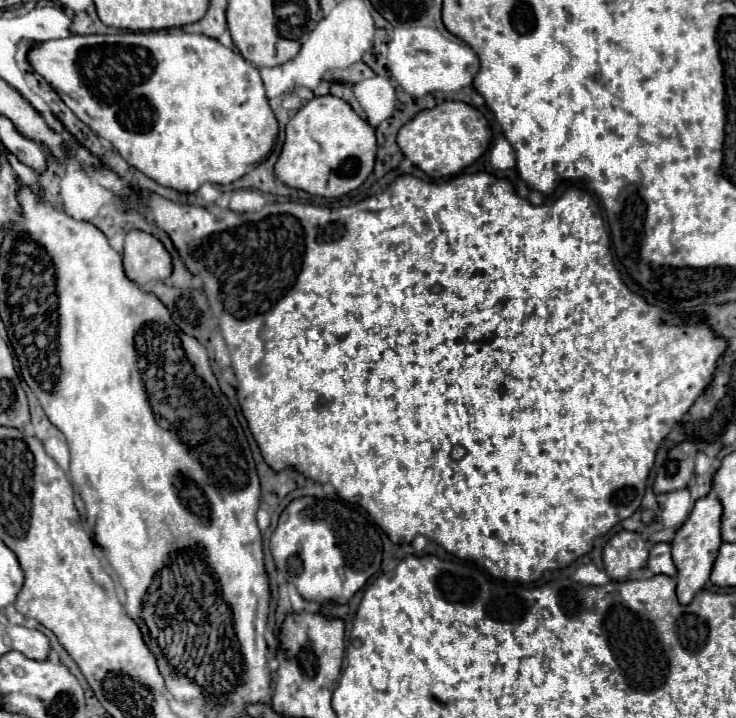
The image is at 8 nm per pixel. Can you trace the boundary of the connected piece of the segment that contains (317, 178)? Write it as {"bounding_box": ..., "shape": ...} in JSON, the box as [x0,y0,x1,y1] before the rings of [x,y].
{"bounding_box":[274,95,374,197],"shape":[[[324,95],[308,101],[286,125],[286,139],[274,173],[288,187],[320,197],[340,197],[366,181],[372,173],[374,159],[374,129],[360,119],[346,101]]]}

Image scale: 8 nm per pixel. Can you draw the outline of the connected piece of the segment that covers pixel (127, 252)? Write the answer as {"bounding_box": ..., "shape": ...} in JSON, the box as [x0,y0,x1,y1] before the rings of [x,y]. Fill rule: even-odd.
{"bounding_box":[122,231,172,285],"shape":[[[130,231],[126,235],[122,257],[126,277],[138,285],[154,279],[166,279],[172,273],[168,251],[158,239],[144,231]]]}

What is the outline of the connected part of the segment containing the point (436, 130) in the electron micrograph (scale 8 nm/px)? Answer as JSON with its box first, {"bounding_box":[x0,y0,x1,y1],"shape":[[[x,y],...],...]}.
{"bounding_box":[398,101,490,179],"shape":[[[446,101],[434,109],[420,111],[398,131],[398,147],[432,179],[458,175],[464,167],[472,165],[490,147],[490,127],[486,117],[472,105],[462,101]]]}

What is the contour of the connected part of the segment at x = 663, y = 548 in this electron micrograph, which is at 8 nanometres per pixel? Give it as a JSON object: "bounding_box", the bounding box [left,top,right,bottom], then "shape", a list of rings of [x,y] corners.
{"bounding_box":[648,543,676,577],"shape":[[[656,543],[650,549],[650,559],[648,559],[648,569],[652,573],[664,573],[668,577],[676,575],[676,567],[672,563],[672,555],[670,555],[670,543]]]}

